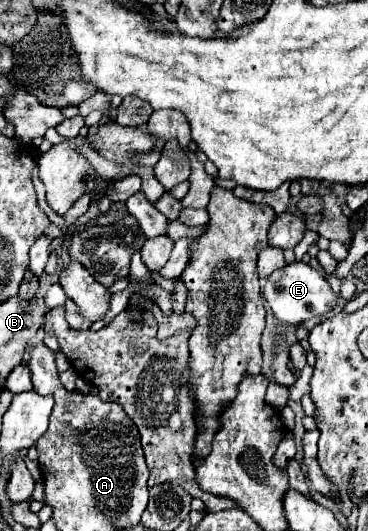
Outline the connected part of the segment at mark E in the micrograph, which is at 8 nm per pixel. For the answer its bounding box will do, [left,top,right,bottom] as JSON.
[264,262,338,324]

